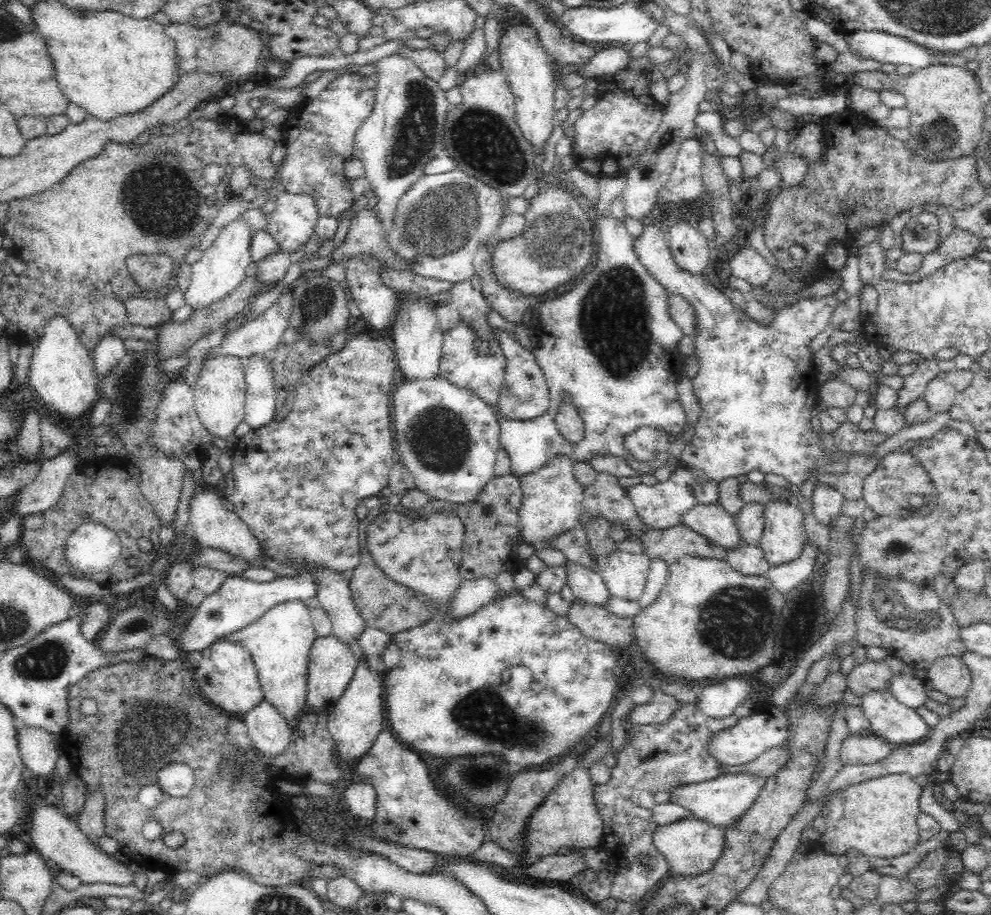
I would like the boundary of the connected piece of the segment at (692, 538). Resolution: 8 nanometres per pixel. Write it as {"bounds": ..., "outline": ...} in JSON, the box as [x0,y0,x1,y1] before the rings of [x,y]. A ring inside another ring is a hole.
{"bounds":[638,524,727,565],"outline":[[[682,524],[665,529],[650,529],[638,537],[644,543],[644,554],[649,559],[662,559],[668,565],[675,564],[684,554],[720,560],[725,560],[727,556],[722,547]]]}

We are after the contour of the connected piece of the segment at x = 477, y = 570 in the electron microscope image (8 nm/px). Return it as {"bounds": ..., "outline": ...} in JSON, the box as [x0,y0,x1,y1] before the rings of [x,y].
{"bounds":[397,472,523,581],"outline":[[[511,472],[501,477],[494,477],[486,482],[482,492],[470,500],[470,502],[450,502],[448,500],[431,500],[422,508],[405,508],[400,502],[397,505],[398,512],[411,516],[425,513],[430,514],[434,510],[452,510],[465,526],[465,540],[463,546],[462,566],[460,575],[464,581],[490,577],[496,579],[502,571],[518,573],[523,567],[523,562],[518,556],[518,546],[521,542],[518,522],[518,508],[522,500],[522,489],[518,477]]]}

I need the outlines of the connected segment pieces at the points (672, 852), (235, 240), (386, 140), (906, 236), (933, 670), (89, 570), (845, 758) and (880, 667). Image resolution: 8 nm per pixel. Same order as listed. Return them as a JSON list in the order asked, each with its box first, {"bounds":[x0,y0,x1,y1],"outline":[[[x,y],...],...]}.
[{"bounds":[653,816,724,876],"outline":[[[686,816],[665,826],[657,826],[653,835],[655,847],[665,856],[670,874],[698,876],[708,872],[724,850],[723,828],[698,818]]]},{"bounds":[183,216,254,311],"outline":[[[241,216],[221,228],[218,236],[203,252],[203,255],[197,262],[191,264],[190,284],[183,294],[186,305],[192,307],[194,311],[209,307],[209,304],[223,299],[237,286],[240,286],[247,276],[250,262],[253,261],[249,247],[253,230],[254,228],[250,228]]]},{"bounds":[352,51,451,230],"outline":[[[399,51],[372,65],[376,69],[375,106],[356,132],[352,152],[363,163],[364,177],[378,199],[373,210],[380,224],[390,230],[400,198],[423,175],[426,162],[434,156],[445,154],[445,120],[451,106],[439,82],[424,75],[420,66]]]},{"bounds":[901,211,940,255],"outline":[[[924,211],[911,216],[910,221],[901,230],[903,252],[925,255],[935,251],[940,236],[938,215]]]},{"bounds":[922,657,972,698],"outline":[[[960,657],[936,659],[922,675],[928,688],[949,698],[964,697],[972,685],[972,675]]]},{"bounds":[65,523,122,574],"outline":[[[100,523],[78,526],[65,541],[65,562],[83,574],[104,573],[118,561],[122,545],[120,537]]]},{"bounds":[839,734,892,765],"outline":[[[848,734],[840,744],[839,761],[843,765],[868,764],[884,758],[892,744],[878,735]]]},{"bounds":[847,658,892,697],"outline":[[[866,658],[863,662],[854,664],[847,674],[847,688],[852,689],[859,697],[870,690],[886,690],[892,673],[886,661]]]}]

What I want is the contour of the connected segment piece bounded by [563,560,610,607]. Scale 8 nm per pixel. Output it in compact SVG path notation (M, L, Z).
M566 560L563 568L567 573L567 583L574 592L574 597L584 604L602 607L609 598L608 588L600 574L588 569L588 566L578 565Z

